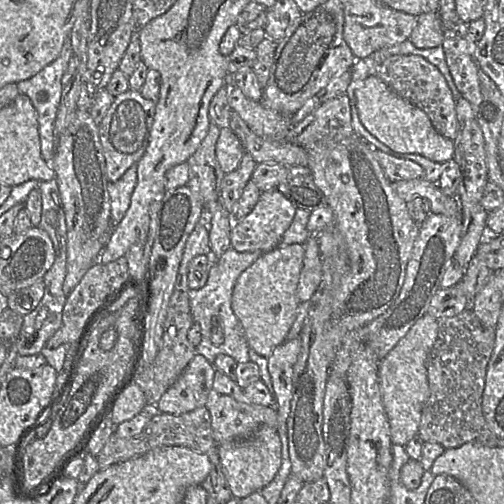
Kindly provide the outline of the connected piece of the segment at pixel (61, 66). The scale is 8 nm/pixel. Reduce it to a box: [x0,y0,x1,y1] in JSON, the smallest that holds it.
[18,40,72,162]

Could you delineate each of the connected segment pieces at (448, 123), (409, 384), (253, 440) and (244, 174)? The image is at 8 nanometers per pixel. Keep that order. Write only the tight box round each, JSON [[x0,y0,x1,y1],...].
[[371,55,456,140],[379,314,439,446],[217,427,282,500],[219,153,257,213]]

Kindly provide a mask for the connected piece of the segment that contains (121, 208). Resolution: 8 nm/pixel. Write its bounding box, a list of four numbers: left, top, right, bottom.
[108,164,137,228]

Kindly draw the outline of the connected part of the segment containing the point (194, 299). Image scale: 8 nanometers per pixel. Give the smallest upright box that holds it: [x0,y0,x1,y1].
[190,248,263,363]

